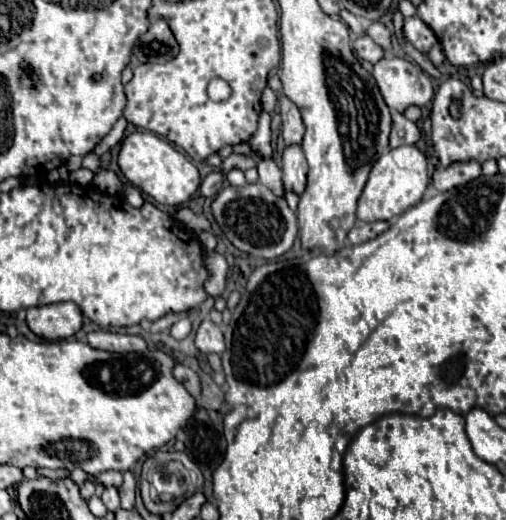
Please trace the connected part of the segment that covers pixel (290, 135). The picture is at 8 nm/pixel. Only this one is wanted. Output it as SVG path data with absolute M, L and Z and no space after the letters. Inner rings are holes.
M285 95L279 97L279 107L281 107L281 117L283 117L283 125L281 125L281 135L285 141L285 147L289 147L291 143L301 145L303 141L303 121L301 121L301 113L297 109L295 103L291 103Z

